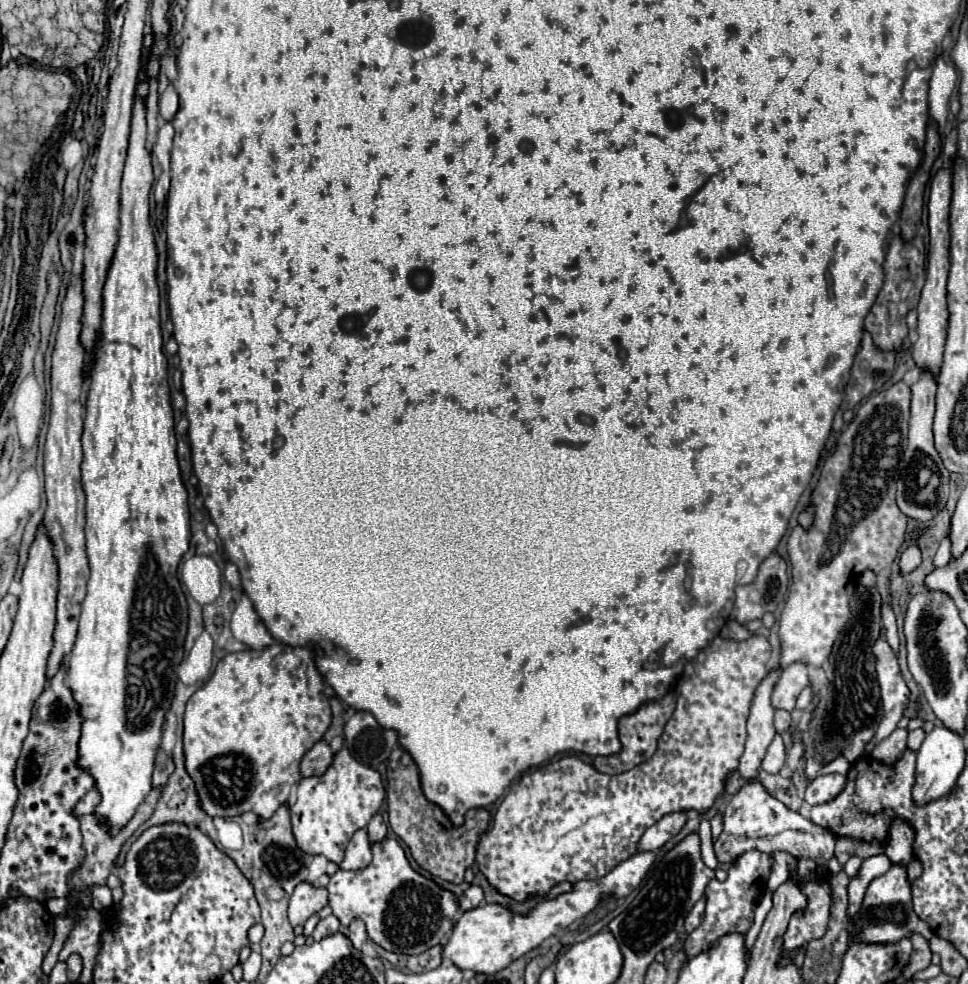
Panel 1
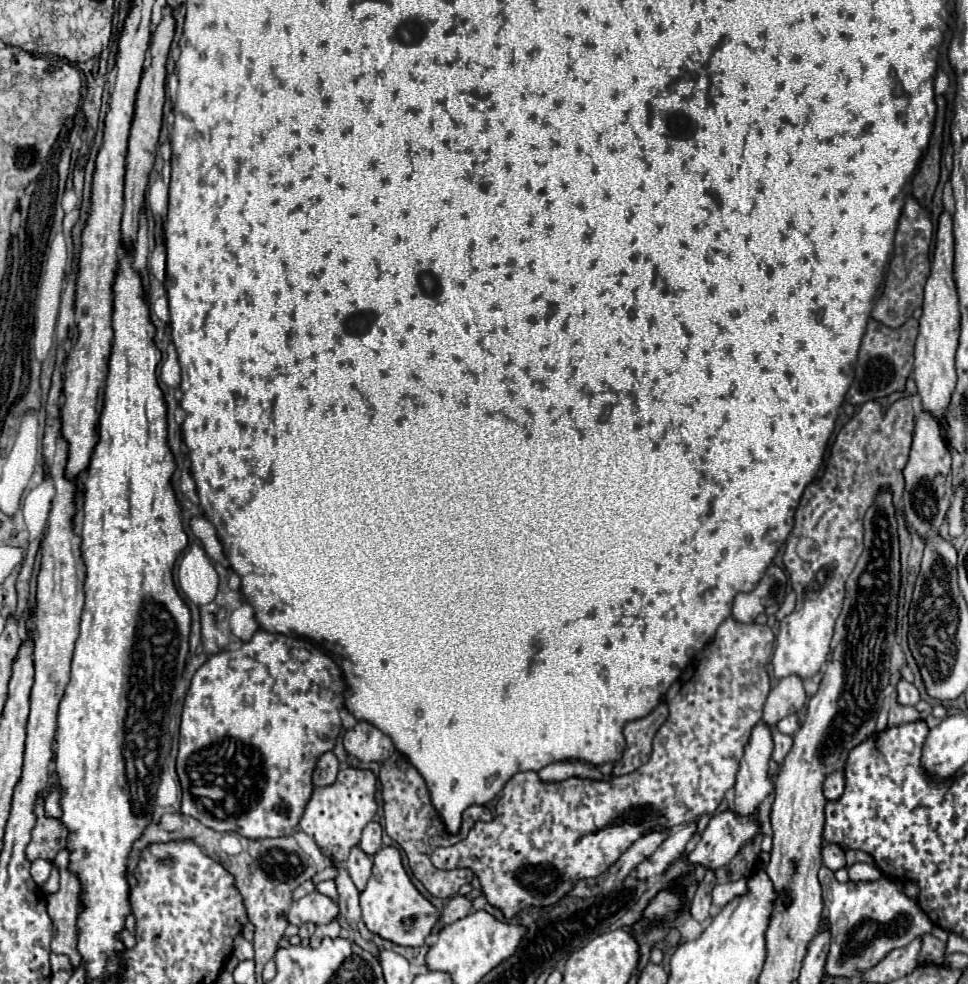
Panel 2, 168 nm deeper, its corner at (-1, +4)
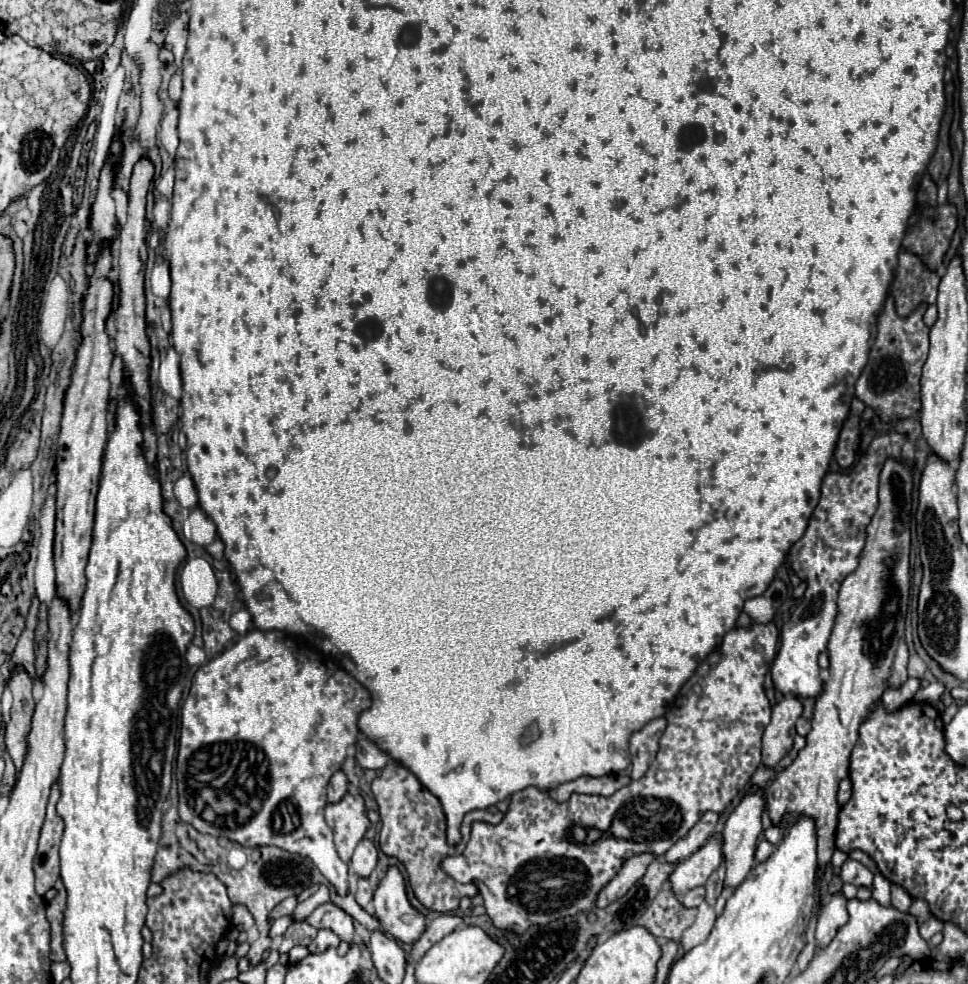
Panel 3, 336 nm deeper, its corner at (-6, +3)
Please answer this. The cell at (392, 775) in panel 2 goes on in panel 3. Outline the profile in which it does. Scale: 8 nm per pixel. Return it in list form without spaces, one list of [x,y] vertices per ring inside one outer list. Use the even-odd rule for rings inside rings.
[[[390,759],[388,765],[380,771],[380,775],[372,781],[372,793],[378,803],[380,819],[382,819],[382,831],[380,831],[380,847],[384,853],[400,859],[408,871],[410,885],[414,889],[414,895],[422,901],[424,907],[440,911],[440,913],[450,913],[458,909],[460,899],[464,895],[474,897],[478,893],[474,883],[458,883],[452,877],[448,877],[440,869],[440,861],[448,855],[458,855],[460,849],[466,847],[470,839],[470,825],[474,821],[484,821],[484,823],[498,823],[502,821],[502,813],[498,807],[488,807],[480,811],[470,811],[464,821],[462,821],[462,841],[454,847],[446,843],[446,833],[444,833],[444,813],[440,807],[440,801],[436,795],[432,795],[420,781],[418,777],[408,771],[402,763]]]

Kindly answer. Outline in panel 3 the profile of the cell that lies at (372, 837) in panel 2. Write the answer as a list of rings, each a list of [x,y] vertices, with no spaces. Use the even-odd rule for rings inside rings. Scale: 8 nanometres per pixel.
[[[364,837],[364,839],[358,843],[356,851],[354,851],[352,871],[354,871],[356,875],[360,875],[360,877],[368,877],[368,875],[374,871],[376,863],[378,863],[378,847],[374,845],[372,839]]]

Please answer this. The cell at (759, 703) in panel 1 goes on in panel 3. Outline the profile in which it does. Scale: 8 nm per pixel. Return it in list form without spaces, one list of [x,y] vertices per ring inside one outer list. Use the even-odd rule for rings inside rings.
[[[752,785],[740,799],[740,803],[736,805],[736,809],[730,813],[730,817],[726,819],[726,827],[724,827],[724,861],[726,861],[726,887],[736,887],[740,885],[748,871],[754,865],[754,851],[756,851],[756,843],[758,843],[758,835],[762,833],[762,811],[766,809],[766,797],[762,793],[762,789],[758,785]]]

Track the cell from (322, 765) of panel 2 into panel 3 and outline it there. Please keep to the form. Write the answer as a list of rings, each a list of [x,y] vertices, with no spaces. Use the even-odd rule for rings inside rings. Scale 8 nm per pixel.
[[[336,771],[336,773],[330,777],[328,801],[340,801],[346,791],[348,791],[348,779],[346,779],[346,775],[344,775],[344,771]]]

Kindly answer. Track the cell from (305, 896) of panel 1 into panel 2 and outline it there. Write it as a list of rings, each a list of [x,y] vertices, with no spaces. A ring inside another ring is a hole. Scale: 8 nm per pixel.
[[[311,892],[311,894],[303,896],[301,900],[293,902],[287,912],[289,924],[295,924],[295,926],[301,926],[307,922],[313,922],[315,926],[329,924],[337,916],[339,916],[337,904],[319,892]]]

